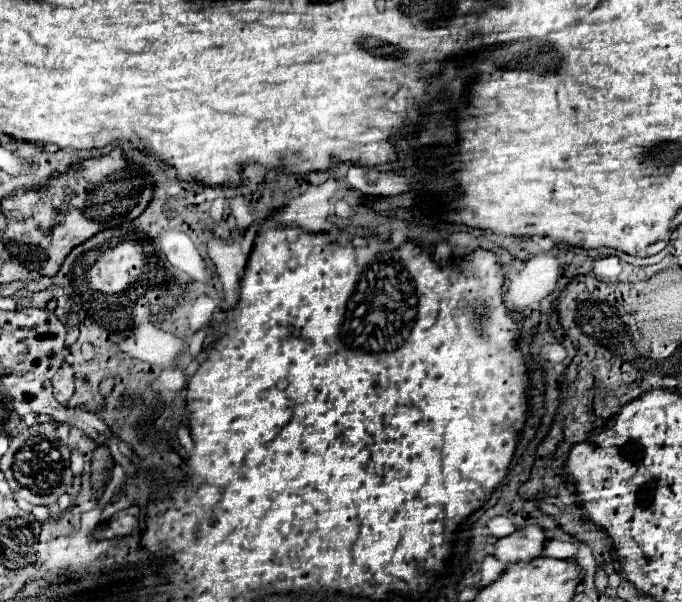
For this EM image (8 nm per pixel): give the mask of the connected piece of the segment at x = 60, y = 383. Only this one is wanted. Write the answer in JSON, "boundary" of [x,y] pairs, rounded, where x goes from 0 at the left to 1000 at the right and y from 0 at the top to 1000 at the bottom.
{"boundary":[[[94,603],[82,623],[76,626],[76,640],[79,640],[79,659],[97,673],[100,663],[106,659],[109,653],[109,620],[106,620],[106,610],[100,603]]]}

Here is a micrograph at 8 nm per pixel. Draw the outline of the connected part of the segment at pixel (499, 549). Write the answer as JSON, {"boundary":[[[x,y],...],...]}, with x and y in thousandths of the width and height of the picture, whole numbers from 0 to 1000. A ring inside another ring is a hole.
{"boundary":[[[774,872],[768,879],[757,879],[751,889],[733,892],[724,899],[724,925],[736,935],[745,932],[777,932],[792,925],[795,909],[801,902],[798,879],[789,872]]]}

